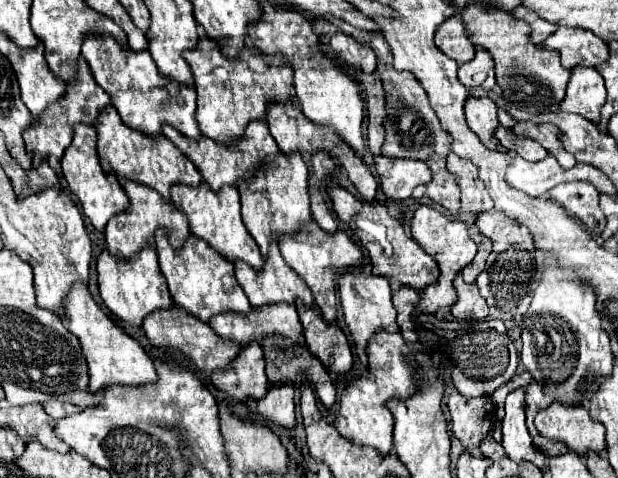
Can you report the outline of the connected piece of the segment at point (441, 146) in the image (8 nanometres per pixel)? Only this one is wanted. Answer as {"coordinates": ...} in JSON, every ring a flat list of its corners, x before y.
{"coordinates":[[328,16,328,20,334,26,338,26,342,32,350,34,360,44,366,44,366,46,370,46,376,52,376,58,378,58,378,70,376,70,376,74,384,82,386,112,388,112,388,120,384,124,384,128,386,128,386,140,384,140,384,146,382,146,382,156,388,156,388,158,416,158,416,160,426,162,428,168,432,170,432,182,426,184,426,196,430,200,438,202,440,206,444,206,452,216,458,216,458,212,460,212,460,188,454,182,454,176,446,170,446,156,450,152,452,136,440,126,440,120,434,114,434,110,430,108,426,92,422,90,420,82,410,72,396,72,394,70,394,66,392,66,392,54,390,54,388,42,384,40,382,34,360,30,356,26,350,26,348,22,344,22,340,18]]}

